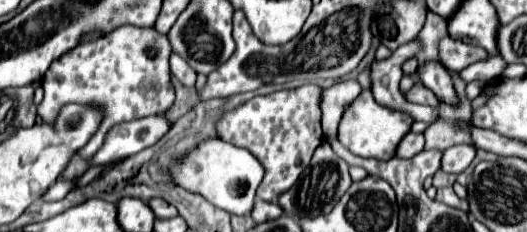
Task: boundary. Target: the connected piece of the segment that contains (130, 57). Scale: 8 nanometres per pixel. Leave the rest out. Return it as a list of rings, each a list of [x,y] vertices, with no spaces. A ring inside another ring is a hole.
[[[117,27],[115,31],[93,43],[77,45],[67,55],[61,55],[51,63],[47,75],[43,77],[45,97],[37,107],[37,113],[45,123],[55,123],[63,105],[79,103],[91,105],[95,109],[101,107],[103,119],[99,129],[89,139],[89,143],[83,149],[79,149],[79,157],[91,159],[95,151],[101,147],[105,133],[115,123],[133,121],[147,115],[163,115],[171,107],[175,91],[169,81],[169,55],[171,45],[167,41],[167,35],[159,35],[153,27]],[[149,49],[155,51],[153,57],[147,55]]]

